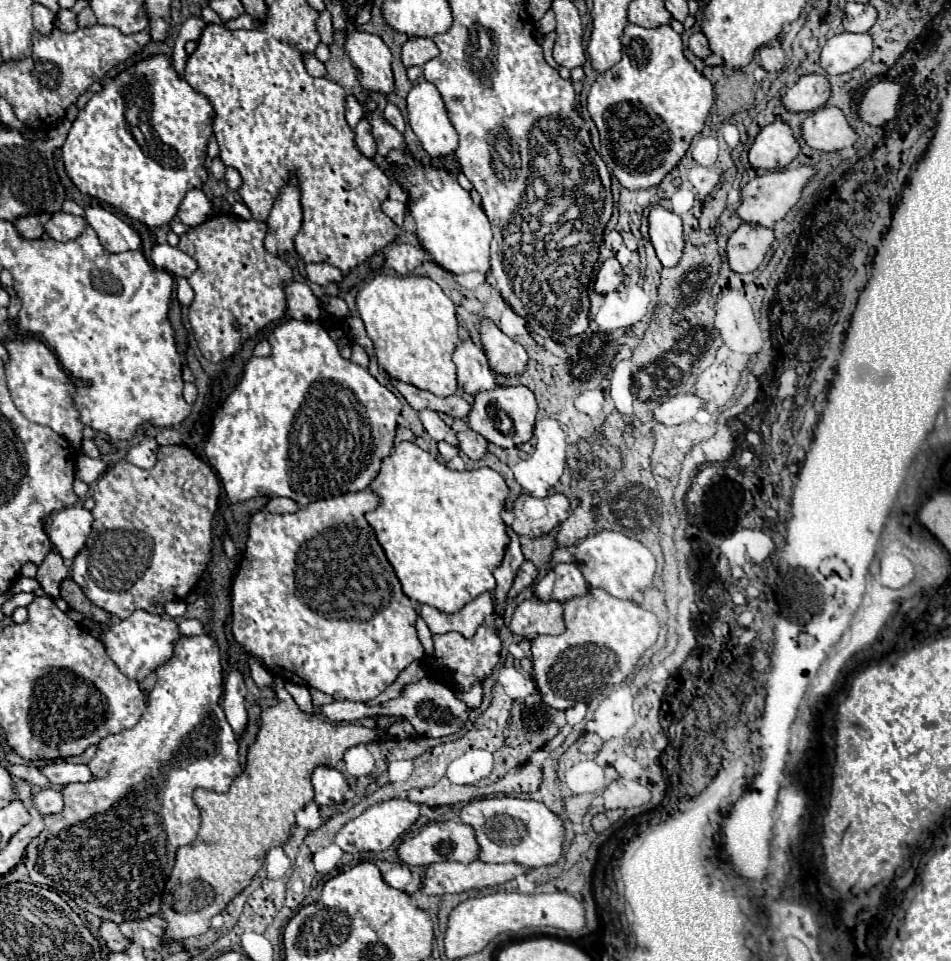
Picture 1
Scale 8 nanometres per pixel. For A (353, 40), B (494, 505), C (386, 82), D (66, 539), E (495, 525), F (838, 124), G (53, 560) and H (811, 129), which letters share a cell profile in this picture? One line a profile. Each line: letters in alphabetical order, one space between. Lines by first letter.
A C
B E
D
F H
G

